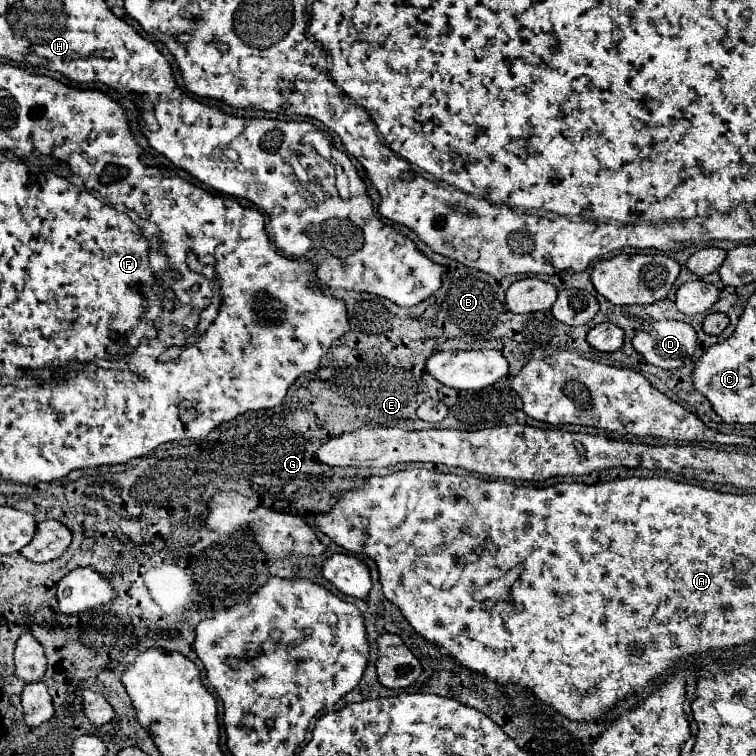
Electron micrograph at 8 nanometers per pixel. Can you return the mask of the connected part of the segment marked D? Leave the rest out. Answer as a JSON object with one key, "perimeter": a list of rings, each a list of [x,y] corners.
{"perimeter":[[[659,321],[633,337],[635,351],[651,365],[677,369],[693,359],[697,333],[683,321]]]}

